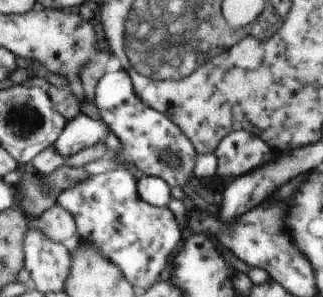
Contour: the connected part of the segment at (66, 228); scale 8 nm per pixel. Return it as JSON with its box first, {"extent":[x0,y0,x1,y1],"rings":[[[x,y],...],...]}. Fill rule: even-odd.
{"extent":[29,204,77,245],"rings":[[[60,204],[42,214],[42,217],[30,219],[29,226],[56,243],[70,245],[77,236],[75,217]]]}

